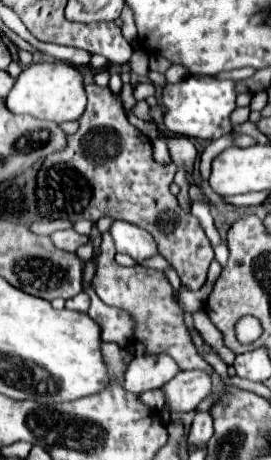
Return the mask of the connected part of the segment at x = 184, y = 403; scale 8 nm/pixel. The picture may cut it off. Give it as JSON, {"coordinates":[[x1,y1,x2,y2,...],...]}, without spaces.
{"coordinates":[[180,371,164,387,166,407,170,413,188,413,210,393,210,377,202,371]]}

